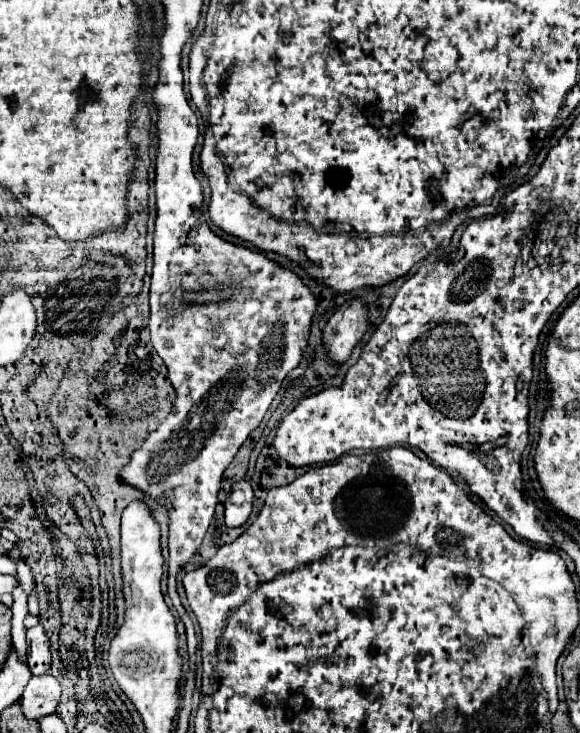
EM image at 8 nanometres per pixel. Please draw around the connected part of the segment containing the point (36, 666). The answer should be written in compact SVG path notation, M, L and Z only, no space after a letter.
M41 624L27 630L27 664L35 676L47 674L51 668L51 650L49 638Z

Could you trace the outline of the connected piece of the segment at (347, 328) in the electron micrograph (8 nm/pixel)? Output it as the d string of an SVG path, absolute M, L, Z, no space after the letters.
M355 298L339 308L327 322L323 330L321 344L327 352L327 358L341 366L361 340L367 330L367 308L365 304Z

